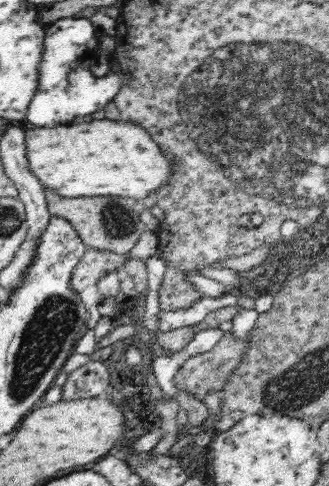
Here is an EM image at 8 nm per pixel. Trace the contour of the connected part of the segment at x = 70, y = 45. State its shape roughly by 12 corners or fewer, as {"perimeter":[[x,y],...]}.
{"perimeter":[[87,17],[46,25],[27,121],[71,125],[120,92],[119,73],[79,66],[97,50]]}

